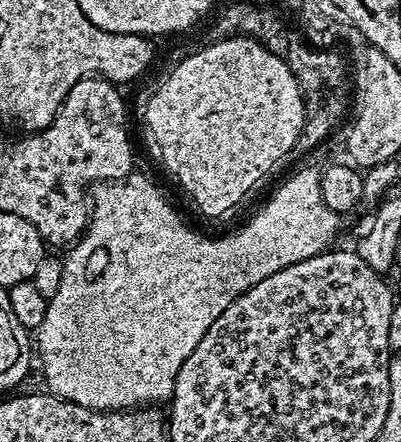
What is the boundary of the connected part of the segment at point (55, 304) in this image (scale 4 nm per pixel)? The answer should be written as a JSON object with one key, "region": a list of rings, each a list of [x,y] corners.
{"region":[[[300,170],[292,174],[276,190],[276,198],[268,202],[248,223],[244,230],[237,232],[233,238],[203,238],[195,234],[182,219],[176,215],[176,210],[164,199],[164,194],[148,178],[143,178],[139,172],[133,172],[127,178],[119,180],[108,180],[95,187],[96,195],[90,198],[90,217],[88,225],[84,227],[83,234],[71,243],[70,249],[63,255],[64,271],[62,272],[62,288],[52,298],[48,299],[48,311],[46,320],[42,320],[38,331],[40,346],[38,342],[38,358],[44,361],[44,378],[48,381],[47,389],[55,394],[57,398],[64,398],[79,406],[90,407],[92,410],[130,410],[141,404],[160,404],[163,400],[171,399],[172,383],[176,381],[178,368],[194,352],[198,340],[214,324],[218,316],[222,316],[224,309],[233,302],[240,294],[248,291],[249,286],[266,280],[266,276],[274,276],[282,268],[290,264],[298,264],[302,260],[312,258],[316,254],[323,254],[325,250],[333,245],[332,237],[340,230],[341,215],[333,214],[330,208],[326,208],[324,197],[320,191],[321,171]]]}

